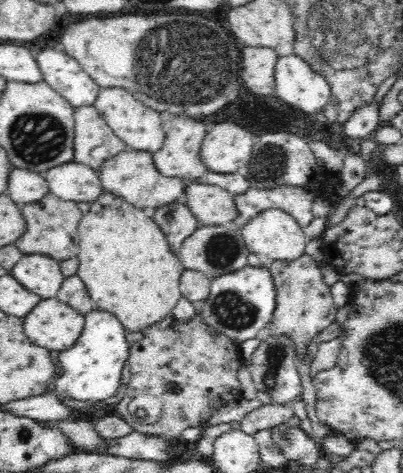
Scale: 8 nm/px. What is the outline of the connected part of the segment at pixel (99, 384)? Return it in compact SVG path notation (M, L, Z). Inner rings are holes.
M95 309L83 316L84 330L75 345L67 351L60 351L58 355L61 372L52 380L52 389L61 397L71 397L77 401L103 401L113 397L119 389L130 343L125 336L125 328L115 314Z

